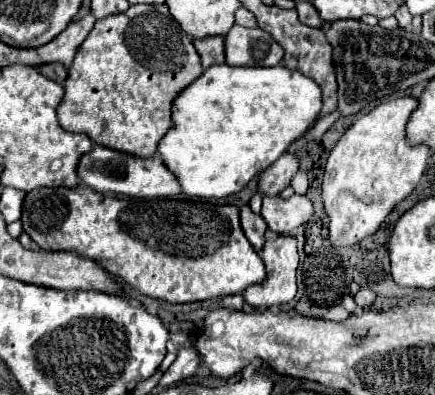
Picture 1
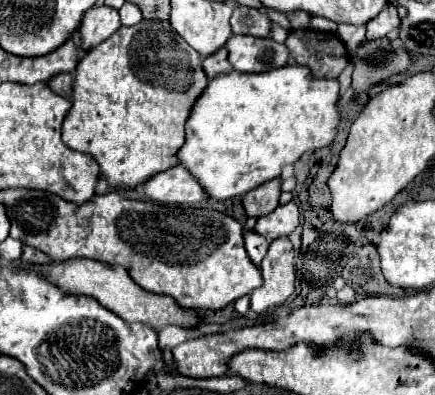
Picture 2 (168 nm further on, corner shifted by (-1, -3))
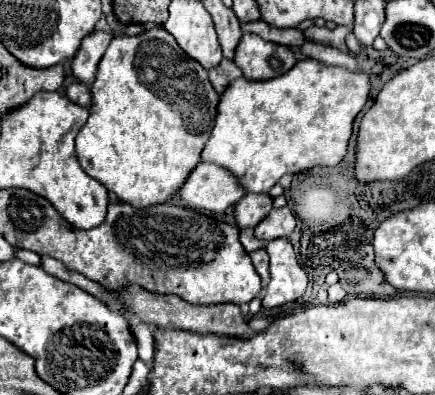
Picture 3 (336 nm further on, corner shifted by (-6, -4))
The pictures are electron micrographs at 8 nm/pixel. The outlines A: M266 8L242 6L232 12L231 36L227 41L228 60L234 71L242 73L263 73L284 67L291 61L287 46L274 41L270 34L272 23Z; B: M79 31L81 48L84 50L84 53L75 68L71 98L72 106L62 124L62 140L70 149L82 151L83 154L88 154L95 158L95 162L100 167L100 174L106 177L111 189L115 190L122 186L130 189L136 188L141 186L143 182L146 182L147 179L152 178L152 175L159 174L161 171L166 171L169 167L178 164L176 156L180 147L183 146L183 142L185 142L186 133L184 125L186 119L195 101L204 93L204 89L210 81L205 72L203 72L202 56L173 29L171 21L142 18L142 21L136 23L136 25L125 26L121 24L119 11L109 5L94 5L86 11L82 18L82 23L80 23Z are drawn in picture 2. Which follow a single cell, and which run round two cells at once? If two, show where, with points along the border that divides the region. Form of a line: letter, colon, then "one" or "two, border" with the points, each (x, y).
A: two, border (232, 34), (247, 34), (259, 37), (270, 36)
B: two, border (121, 25), (106, 38), (84, 50)

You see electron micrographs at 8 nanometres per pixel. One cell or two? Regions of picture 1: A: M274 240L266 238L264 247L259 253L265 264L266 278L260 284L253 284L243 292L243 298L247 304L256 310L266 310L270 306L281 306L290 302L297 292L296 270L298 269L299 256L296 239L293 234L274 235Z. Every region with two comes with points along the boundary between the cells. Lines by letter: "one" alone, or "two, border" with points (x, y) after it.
A: one

